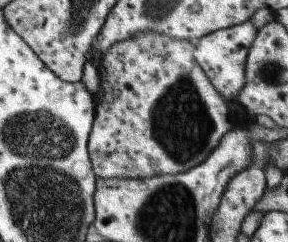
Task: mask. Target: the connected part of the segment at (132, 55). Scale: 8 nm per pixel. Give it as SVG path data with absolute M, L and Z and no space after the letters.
M139 33L129 41L111 47L100 65L101 89L96 96L97 115L88 143L98 178L151 179L158 175L177 175L201 165L222 143L236 121L227 100L217 91L195 59L195 42L175 39L161 33Z

